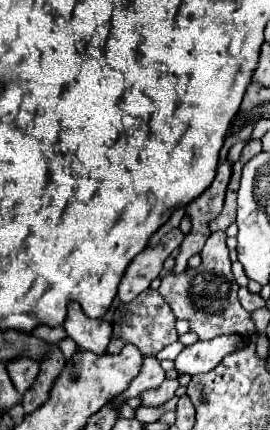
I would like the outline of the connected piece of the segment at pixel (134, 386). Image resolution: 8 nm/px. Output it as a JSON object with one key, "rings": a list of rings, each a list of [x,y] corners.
{"rings":[[[145,356],[145,358],[143,358],[143,368],[141,368],[139,376],[129,384],[129,388],[127,388],[121,396],[113,398],[113,402],[115,402],[115,404],[121,404],[123,400],[135,398],[135,396],[139,396],[143,390],[157,388],[163,380],[165,380],[165,372],[161,370],[159,360],[157,360],[155,356]]]}

